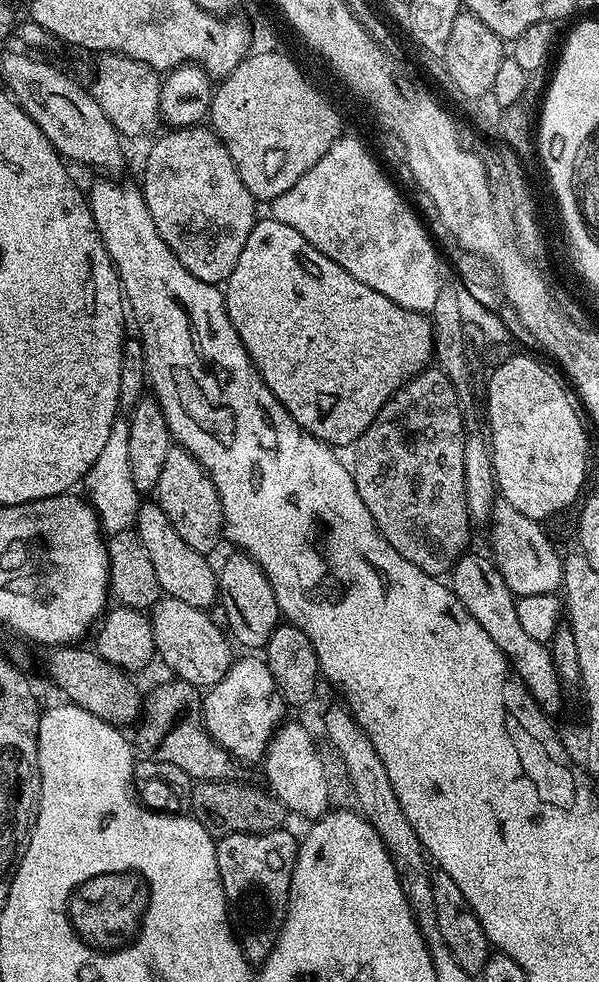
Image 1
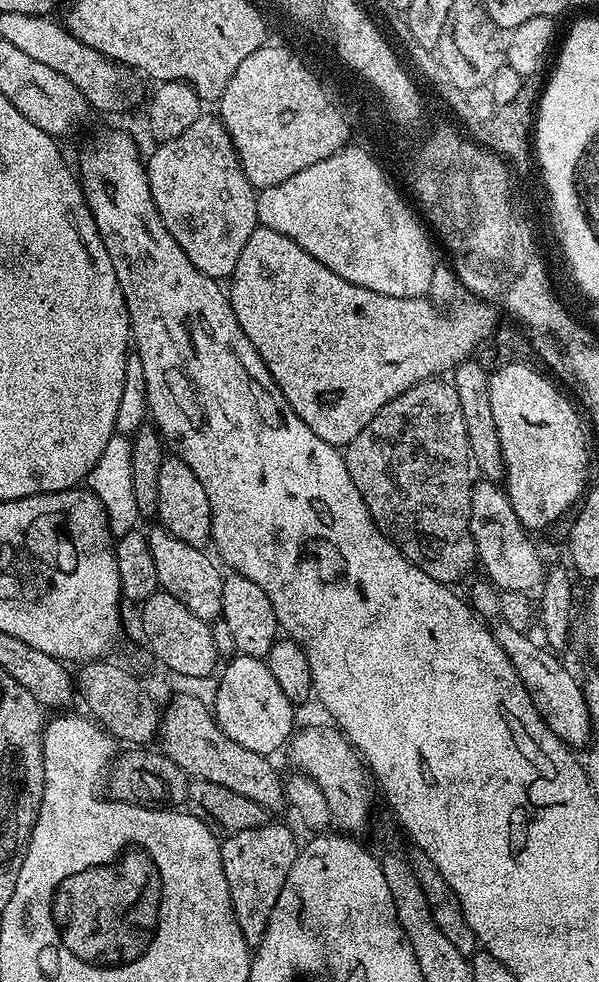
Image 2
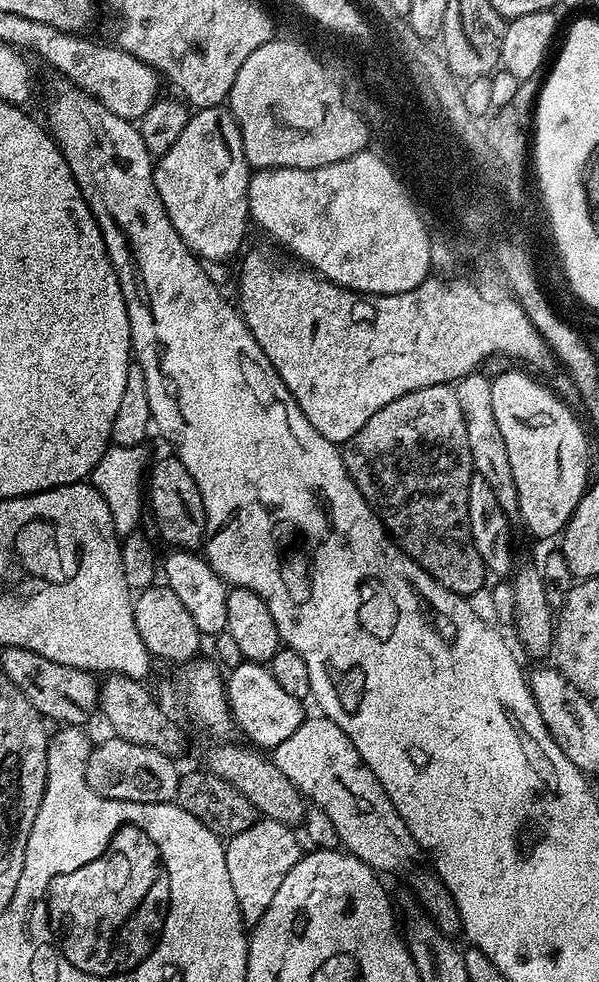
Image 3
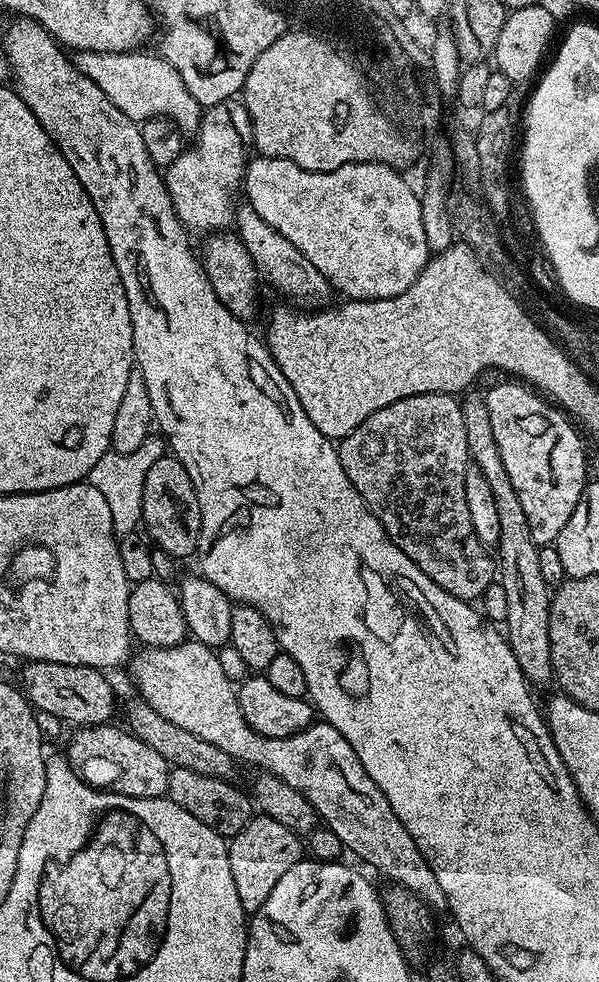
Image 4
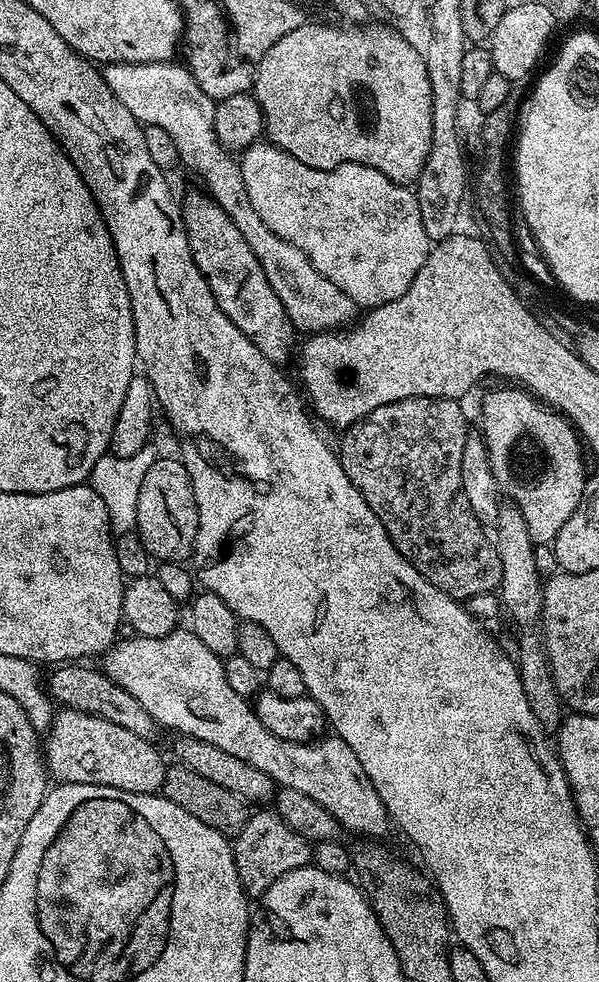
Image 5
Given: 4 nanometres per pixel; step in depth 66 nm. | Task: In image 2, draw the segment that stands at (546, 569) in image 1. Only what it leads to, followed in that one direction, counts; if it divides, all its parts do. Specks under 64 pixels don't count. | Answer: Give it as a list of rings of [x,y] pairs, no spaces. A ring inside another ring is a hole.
[[[477,479],[472,486],[470,506],[472,507],[470,510],[470,534],[474,538],[479,567],[481,569],[484,567],[483,575],[495,584],[500,592],[531,593],[533,590],[539,589],[540,585],[544,583],[545,569],[536,568],[540,564],[539,558],[536,557],[536,544],[528,537],[531,536],[529,529],[524,528],[518,514],[514,514],[508,501],[507,491],[497,481]]]

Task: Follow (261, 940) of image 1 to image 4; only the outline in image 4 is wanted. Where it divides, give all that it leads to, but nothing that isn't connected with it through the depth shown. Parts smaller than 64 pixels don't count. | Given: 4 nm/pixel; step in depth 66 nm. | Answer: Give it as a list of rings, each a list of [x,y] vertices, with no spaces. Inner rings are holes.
[[[256,814],[237,836],[231,837],[228,857],[230,874],[234,874],[234,887],[238,889],[238,898],[245,912],[251,914],[260,909],[266,898],[270,898],[270,890],[274,890],[278,878],[282,878],[282,874],[286,874],[290,866],[302,859],[302,840],[297,833],[282,826],[282,822],[263,814]]]

